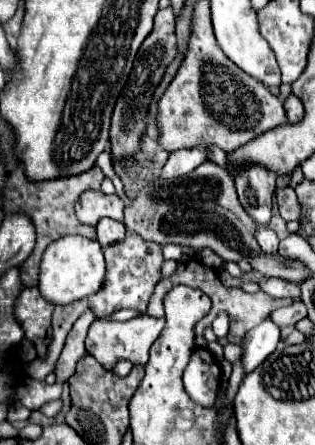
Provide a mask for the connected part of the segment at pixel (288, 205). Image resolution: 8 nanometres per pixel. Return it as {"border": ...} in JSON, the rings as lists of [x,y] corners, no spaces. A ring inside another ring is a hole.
{"border":[[[285,187],[285,189],[279,189],[275,195],[277,195],[281,217],[285,221],[297,221],[299,219],[299,203],[297,203],[295,191],[291,187]]]}

